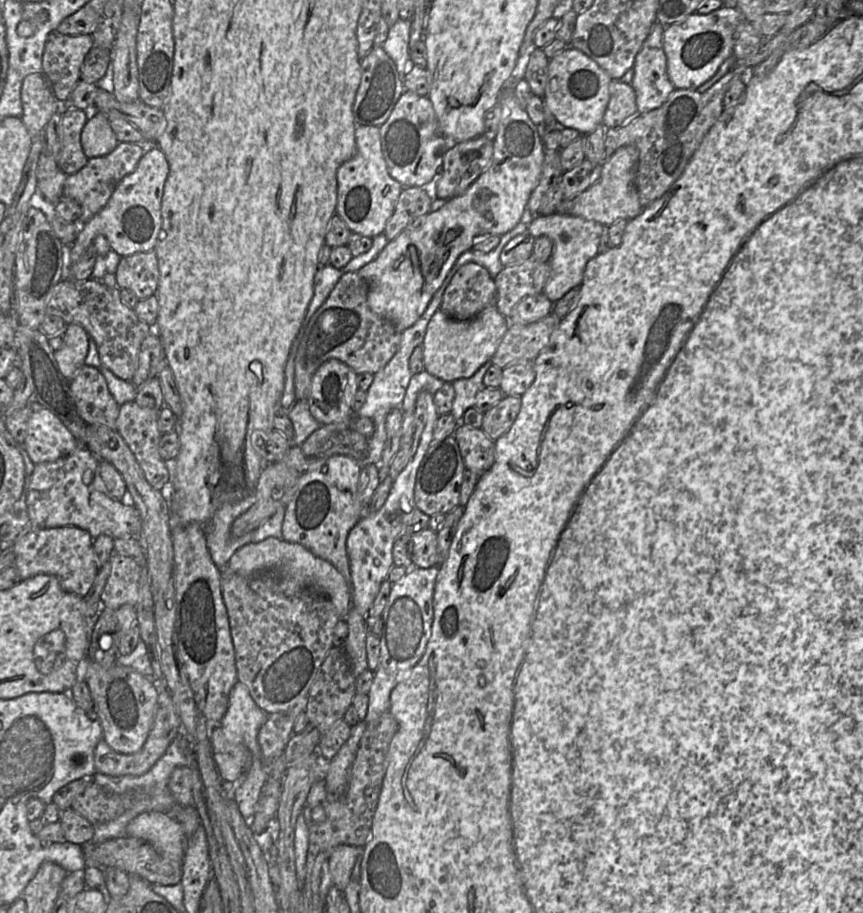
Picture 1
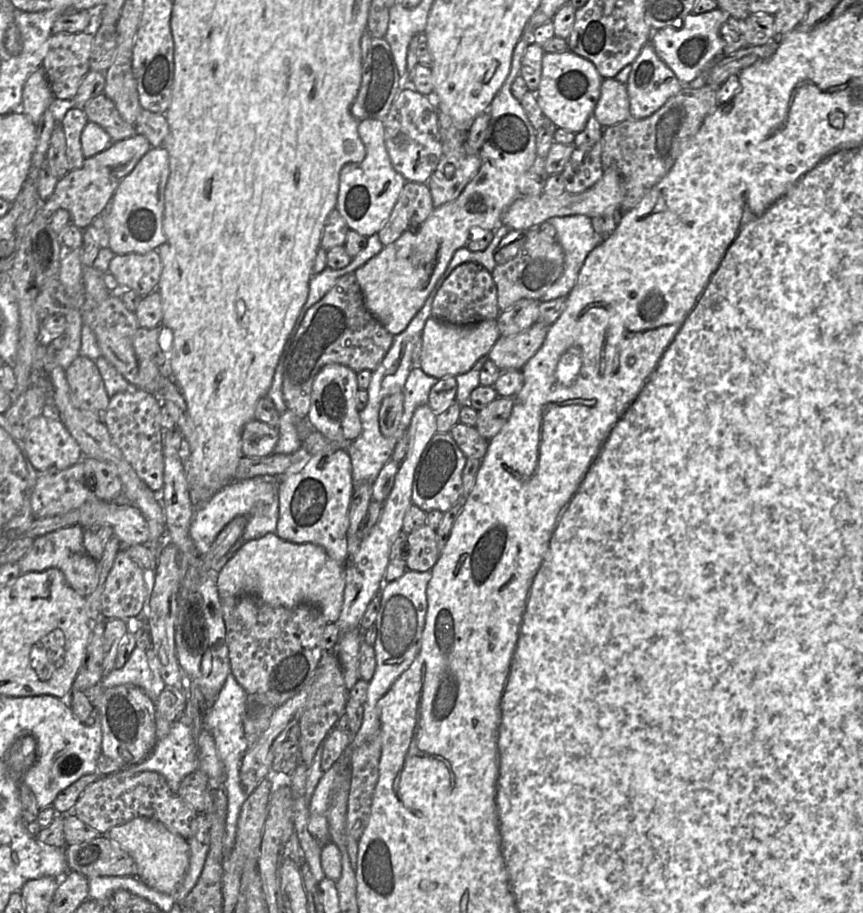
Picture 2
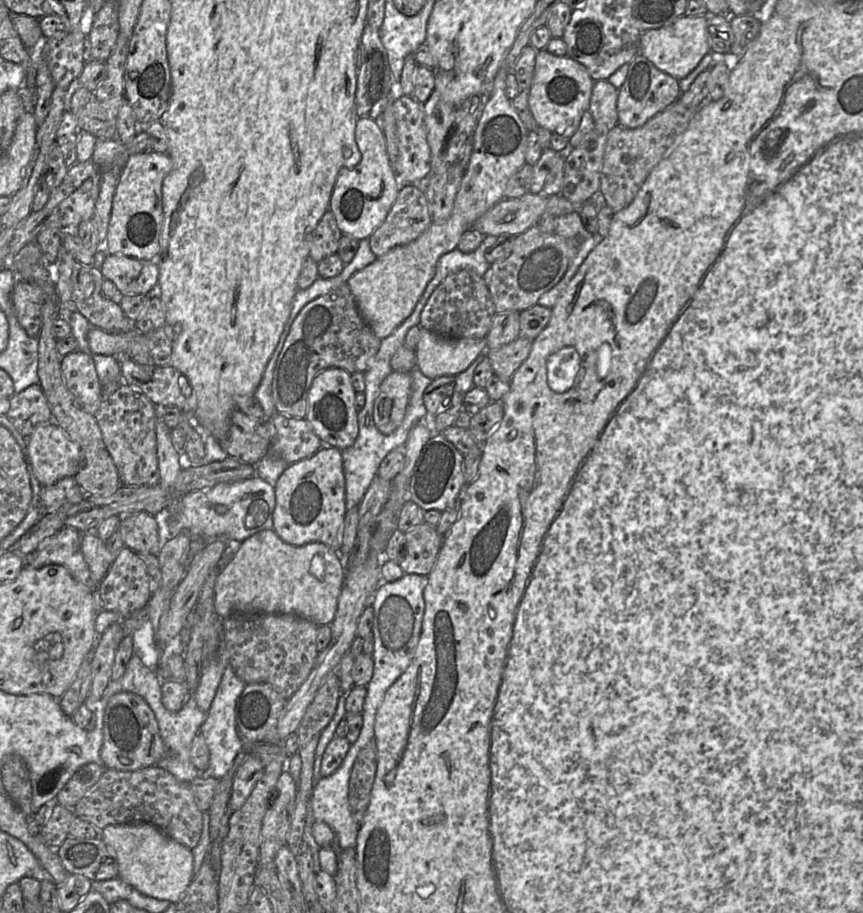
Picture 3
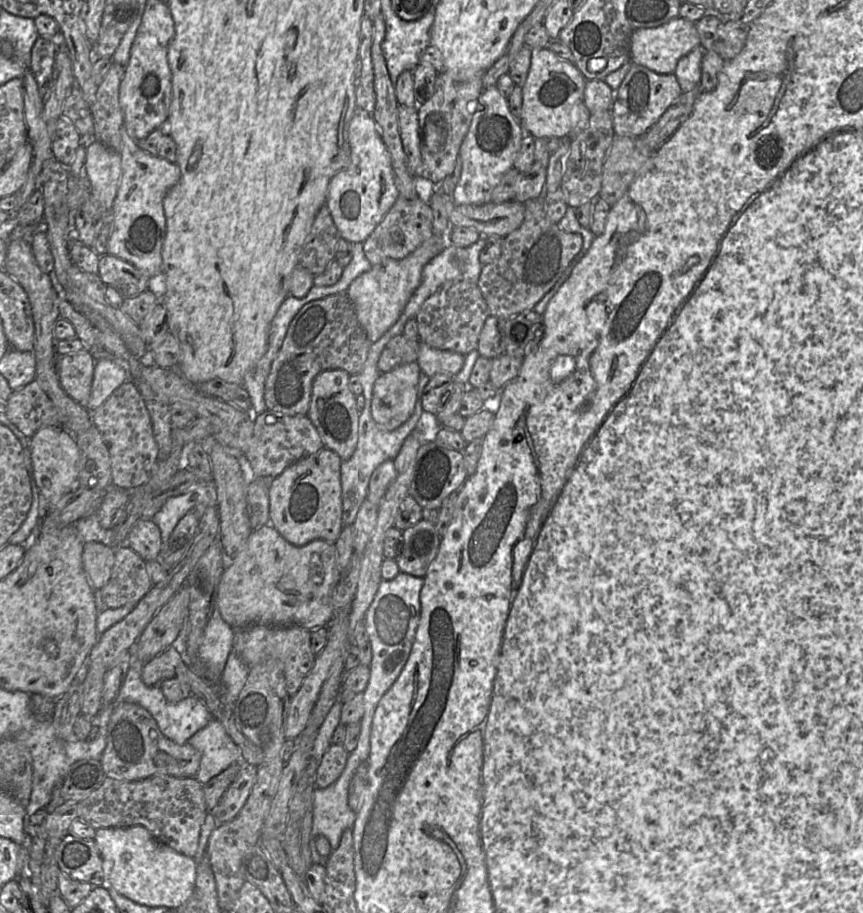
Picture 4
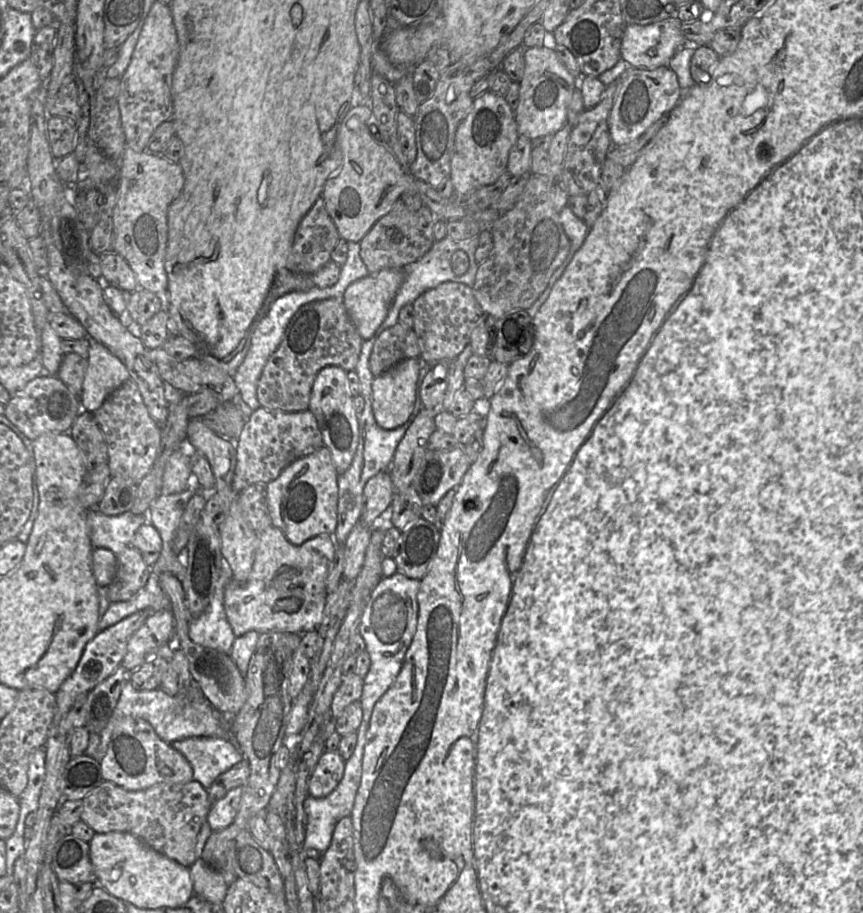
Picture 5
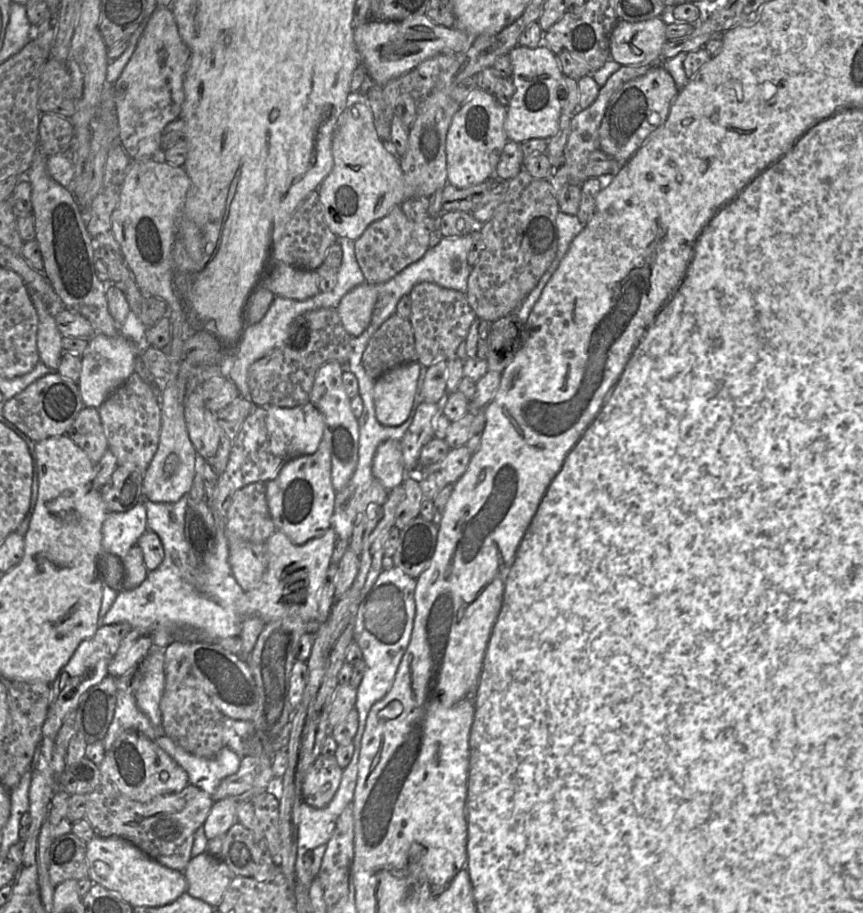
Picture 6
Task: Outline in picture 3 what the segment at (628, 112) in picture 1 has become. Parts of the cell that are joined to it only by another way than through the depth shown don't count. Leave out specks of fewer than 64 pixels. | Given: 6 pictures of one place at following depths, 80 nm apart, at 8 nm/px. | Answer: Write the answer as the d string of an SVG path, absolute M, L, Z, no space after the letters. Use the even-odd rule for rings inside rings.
M608 80L594 82L588 111L595 123L604 123L610 128L618 125L618 91Z

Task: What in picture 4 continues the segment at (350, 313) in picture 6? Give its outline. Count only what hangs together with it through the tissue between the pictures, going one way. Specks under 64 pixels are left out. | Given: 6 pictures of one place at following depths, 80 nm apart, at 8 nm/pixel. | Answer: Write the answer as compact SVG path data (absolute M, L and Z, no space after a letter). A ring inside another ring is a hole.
M434 233L407 257L372 266L369 271L353 280L348 287L347 295L360 326L372 343L378 341L396 323L420 285L425 265L449 245L452 243L448 234Z

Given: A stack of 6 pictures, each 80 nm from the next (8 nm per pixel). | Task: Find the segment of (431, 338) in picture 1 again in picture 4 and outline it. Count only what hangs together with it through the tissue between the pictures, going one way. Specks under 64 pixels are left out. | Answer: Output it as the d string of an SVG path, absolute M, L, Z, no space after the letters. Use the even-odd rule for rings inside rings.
M420 342L417 363L429 378L437 374L457 375L463 368L465 356L452 351L438 350Z

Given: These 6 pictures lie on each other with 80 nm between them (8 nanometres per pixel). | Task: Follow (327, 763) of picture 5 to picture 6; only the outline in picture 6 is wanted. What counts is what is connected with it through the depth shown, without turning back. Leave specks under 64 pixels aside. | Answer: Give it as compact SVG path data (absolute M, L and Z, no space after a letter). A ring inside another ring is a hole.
M320 755L307 771L301 787L303 802L316 809L325 808L337 792L343 769L334 755Z

